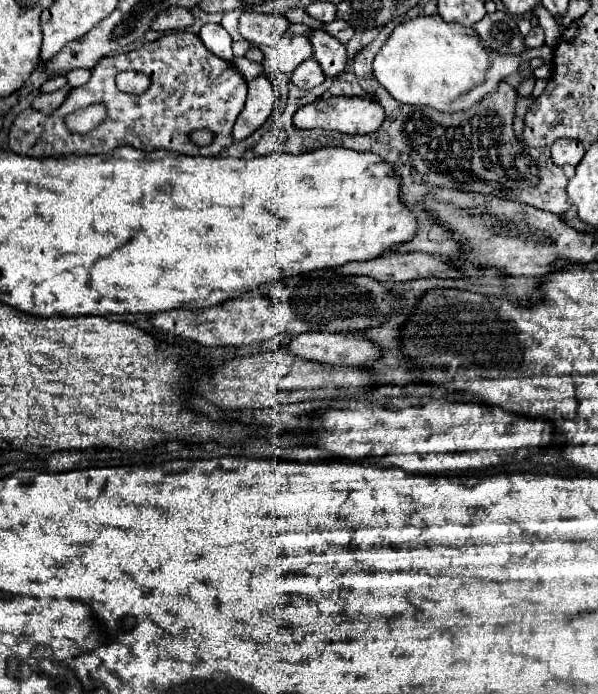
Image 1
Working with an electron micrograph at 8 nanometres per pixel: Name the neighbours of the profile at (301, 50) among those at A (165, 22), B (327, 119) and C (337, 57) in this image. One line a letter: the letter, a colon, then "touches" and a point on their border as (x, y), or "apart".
A: apart
B: apart
C: touches (310, 44)

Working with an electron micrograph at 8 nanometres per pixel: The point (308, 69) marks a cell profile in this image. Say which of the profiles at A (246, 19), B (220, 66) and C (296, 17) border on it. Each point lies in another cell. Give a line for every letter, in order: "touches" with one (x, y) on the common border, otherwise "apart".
A: apart
B: apart
C: apart

